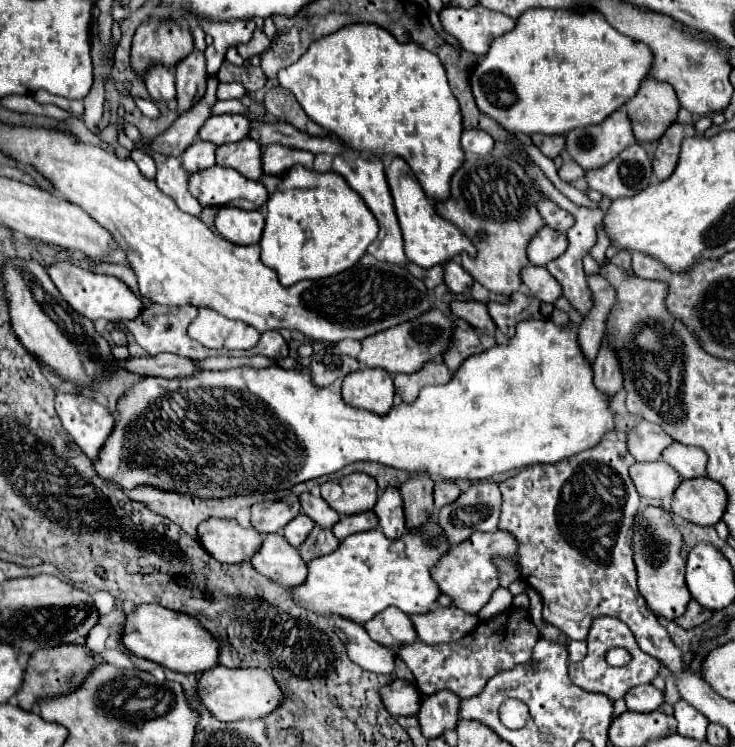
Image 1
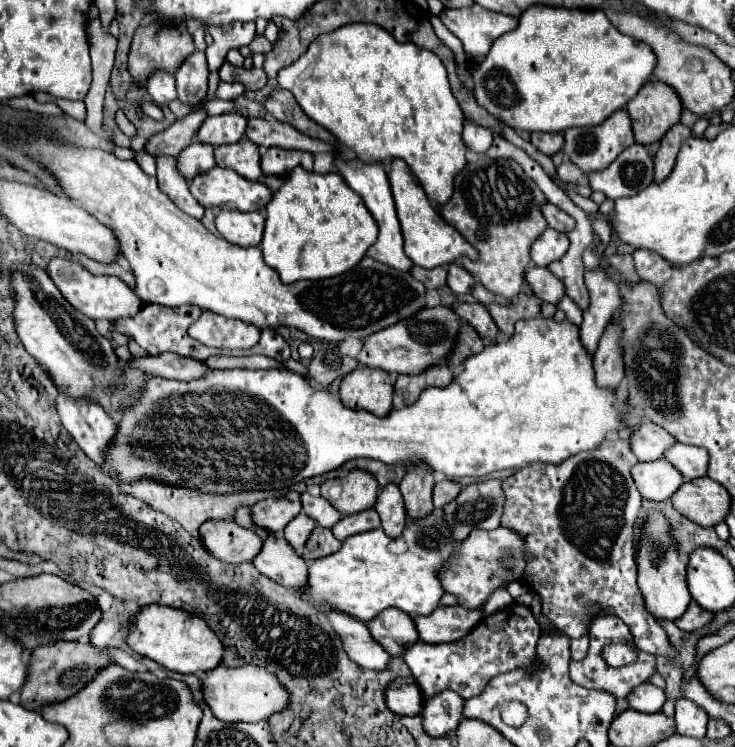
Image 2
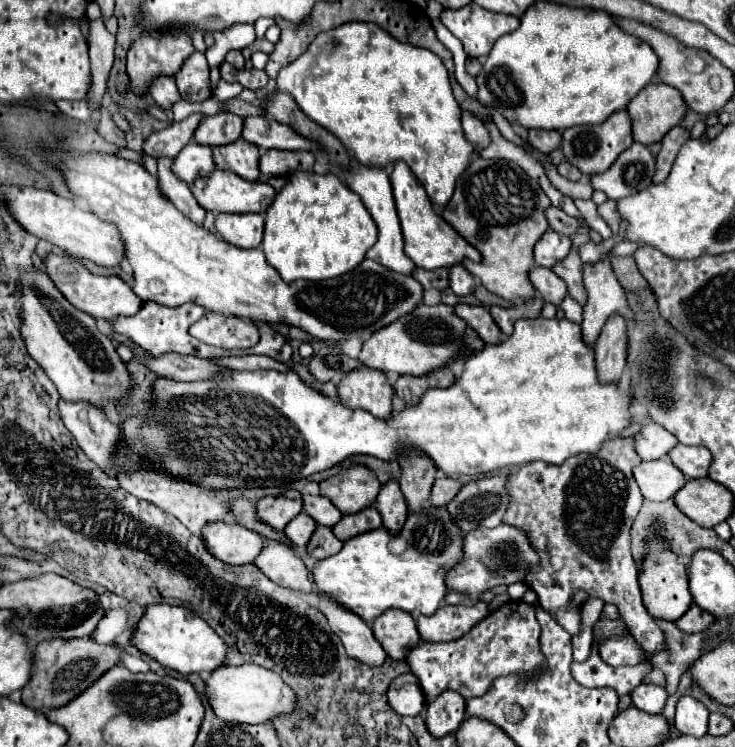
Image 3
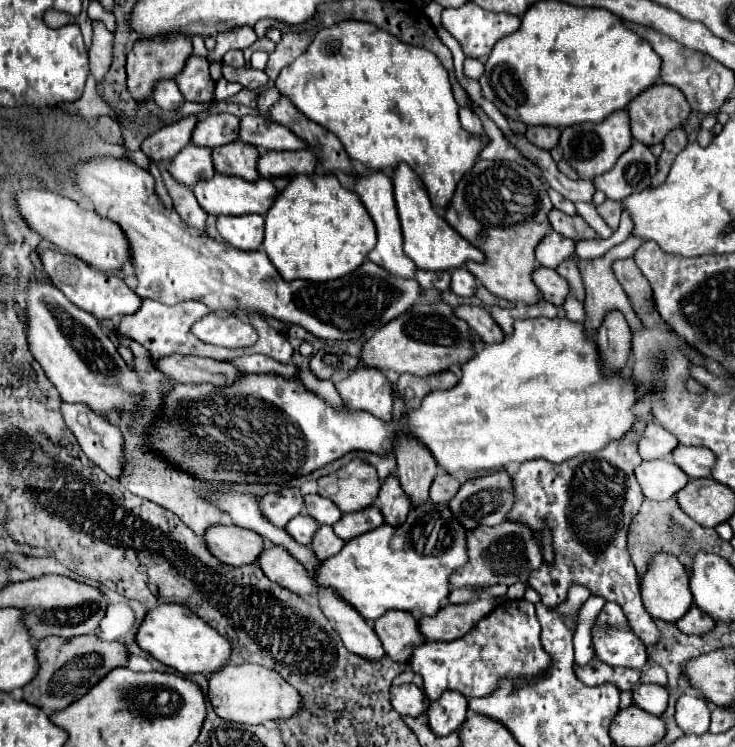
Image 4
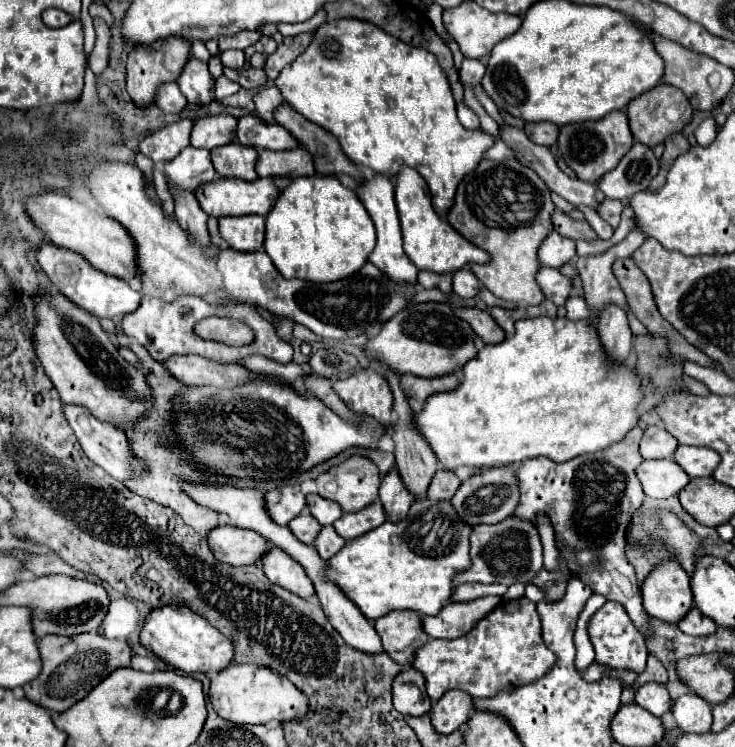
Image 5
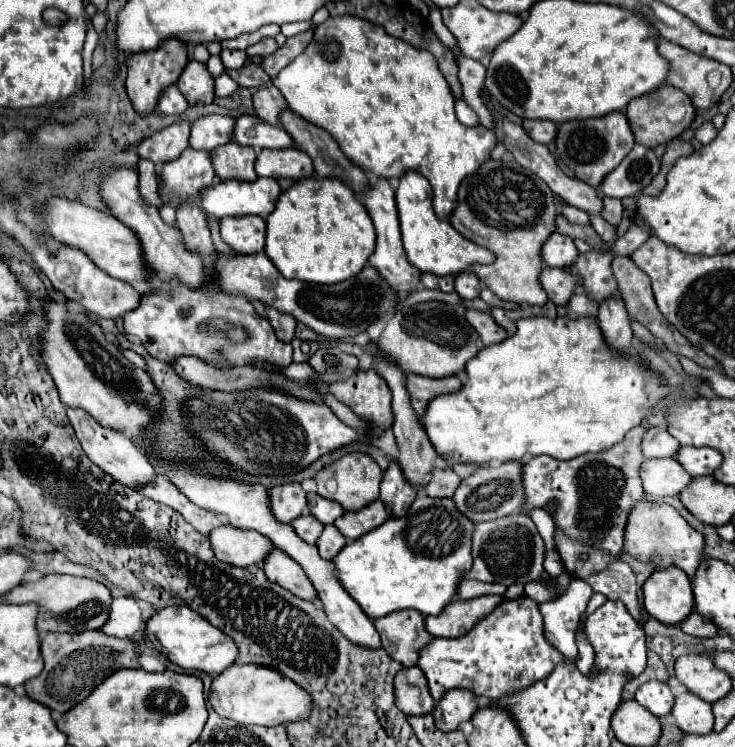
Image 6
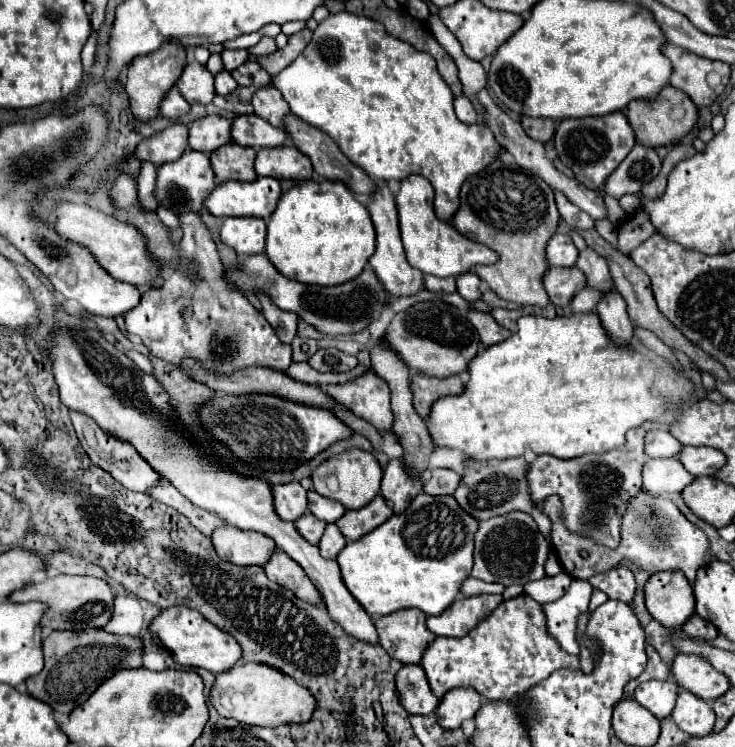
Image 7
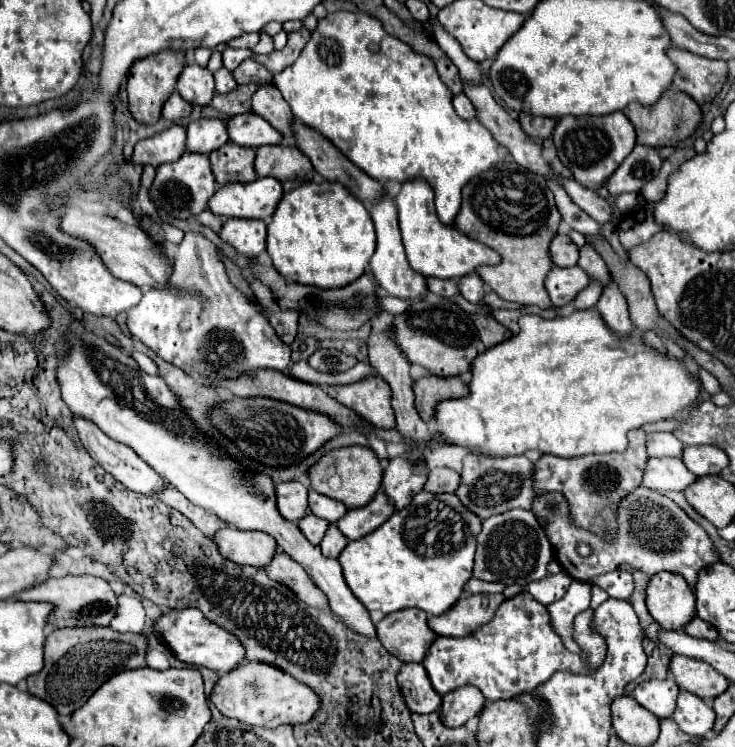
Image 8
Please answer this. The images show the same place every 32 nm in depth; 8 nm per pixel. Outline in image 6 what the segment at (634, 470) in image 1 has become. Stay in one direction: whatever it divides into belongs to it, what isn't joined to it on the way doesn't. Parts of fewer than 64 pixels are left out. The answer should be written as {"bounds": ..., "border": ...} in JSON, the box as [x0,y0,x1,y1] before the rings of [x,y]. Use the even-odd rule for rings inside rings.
{"bounds":[640,458,692,498],"border":[[[674,458],[644,460],[640,476],[644,480],[644,492],[652,498],[680,494],[684,486],[688,486],[688,482],[692,480],[688,472],[684,472],[682,464]]]}

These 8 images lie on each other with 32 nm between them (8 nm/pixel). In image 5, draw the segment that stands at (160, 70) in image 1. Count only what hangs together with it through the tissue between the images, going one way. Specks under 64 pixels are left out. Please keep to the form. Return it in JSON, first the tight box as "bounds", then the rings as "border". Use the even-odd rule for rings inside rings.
{"bounds":[156,82,186,114],"border":[[[170,82],[170,84],[164,84],[160,90],[158,90],[158,96],[156,96],[156,106],[164,112],[164,114],[180,114],[184,108],[186,108],[186,100],[182,96],[182,92],[178,90],[178,84],[176,82]]]}

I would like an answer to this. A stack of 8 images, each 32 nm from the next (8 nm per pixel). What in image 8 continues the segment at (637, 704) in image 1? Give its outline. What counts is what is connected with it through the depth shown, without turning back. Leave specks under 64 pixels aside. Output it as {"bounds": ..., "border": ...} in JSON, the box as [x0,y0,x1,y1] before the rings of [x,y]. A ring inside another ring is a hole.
{"bounds":[634,676,678,718],"border":[[[668,676],[666,680],[648,680],[640,682],[634,690],[634,698],[650,710],[656,718],[670,718],[672,712],[676,710],[676,696],[678,696],[678,686]]]}

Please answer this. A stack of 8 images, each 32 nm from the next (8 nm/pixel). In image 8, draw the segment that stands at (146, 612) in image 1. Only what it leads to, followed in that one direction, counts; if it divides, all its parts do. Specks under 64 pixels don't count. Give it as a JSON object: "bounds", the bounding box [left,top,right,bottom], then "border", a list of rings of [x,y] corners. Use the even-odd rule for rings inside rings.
{"bounds":[156,608,244,672],"border":[[[182,608],[182,610],[170,610],[156,622],[156,632],[160,632],[166,646],[174,652],[174,656],[190,666],[206,666],[214,672],[230,672],[244,660],[244,646],[232,632],[212,624],[212,620],[206,620],[204,614],[196,608]]]}

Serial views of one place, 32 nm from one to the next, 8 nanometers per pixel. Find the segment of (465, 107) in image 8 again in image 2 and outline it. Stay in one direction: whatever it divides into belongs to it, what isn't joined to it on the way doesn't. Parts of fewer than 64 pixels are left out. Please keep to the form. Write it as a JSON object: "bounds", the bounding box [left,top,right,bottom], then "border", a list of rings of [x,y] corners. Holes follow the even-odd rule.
{"bounds":[464,120,492,152],"border":[[[464,120],[464,144],[472,152],[486,152],[492,144],[492,132],[480,128],[480,124],[468,124],[468,120]]]}

